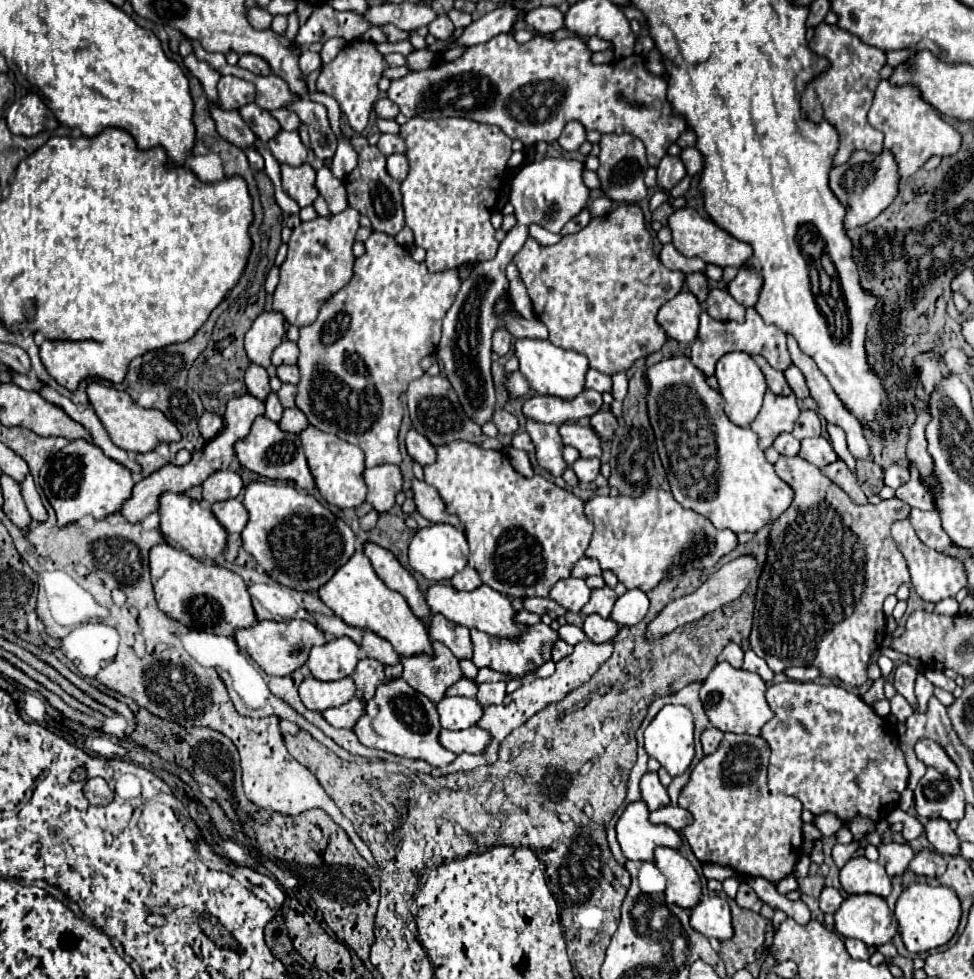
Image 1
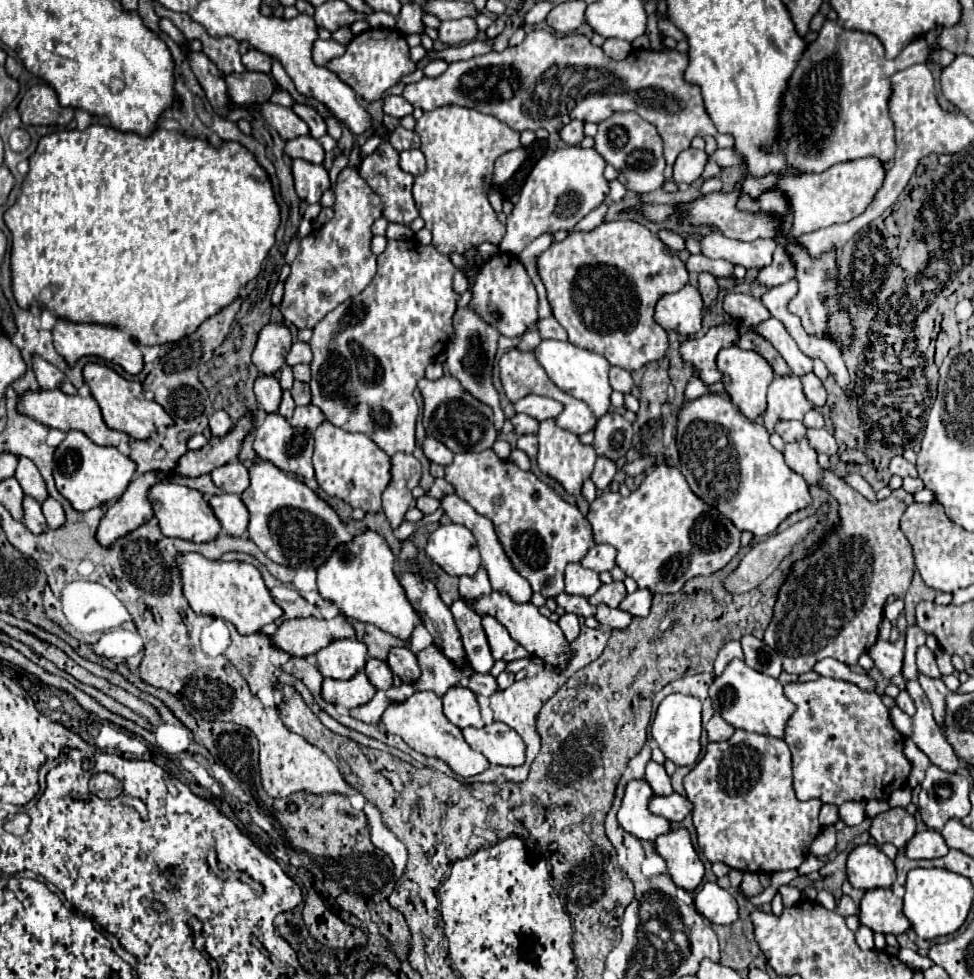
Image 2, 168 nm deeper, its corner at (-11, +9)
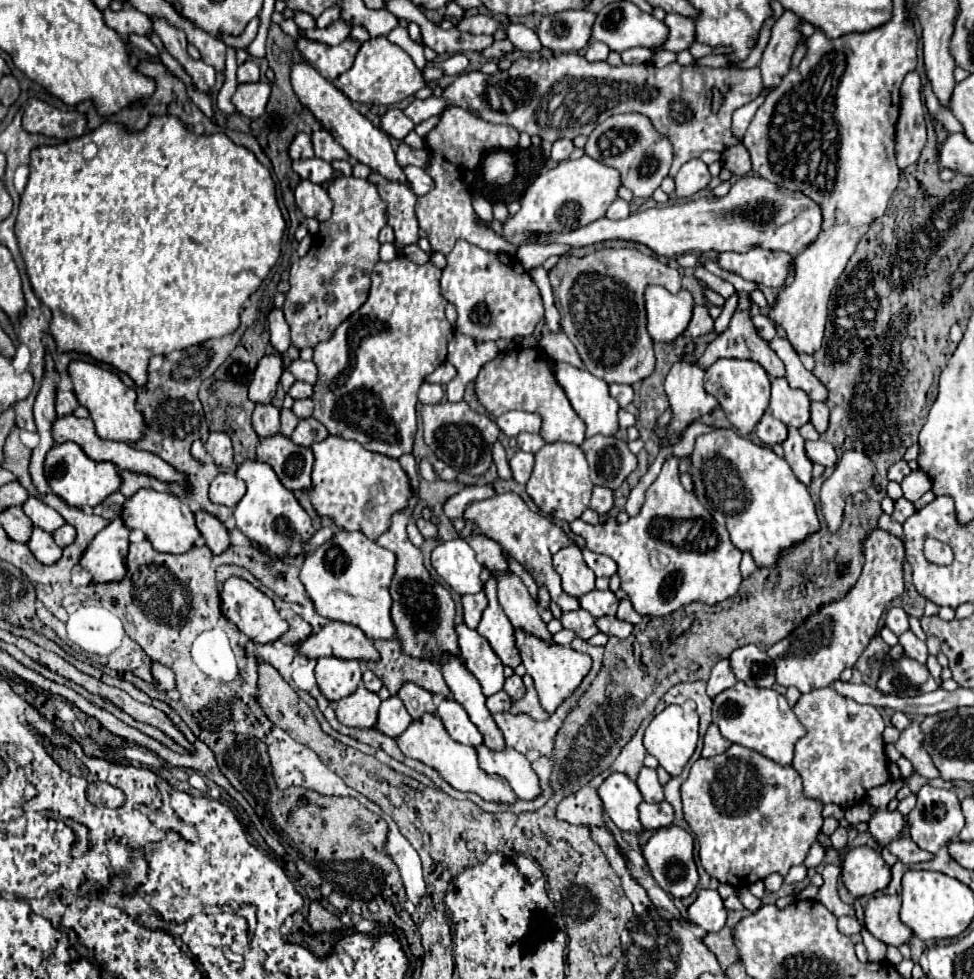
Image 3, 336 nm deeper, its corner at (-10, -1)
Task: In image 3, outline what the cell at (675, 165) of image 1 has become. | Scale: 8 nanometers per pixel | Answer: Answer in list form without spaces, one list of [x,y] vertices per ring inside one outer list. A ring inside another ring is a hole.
[[[689,160],[681,166],[681,170],[675,176],[675,194],[679,198],[689,198],[703,190],[711,182],[711,174],[707,170],[707,164],[701,160]]]

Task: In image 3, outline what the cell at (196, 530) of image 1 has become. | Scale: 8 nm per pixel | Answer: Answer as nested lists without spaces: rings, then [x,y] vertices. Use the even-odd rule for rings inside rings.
[[[137,490],[129,500],[125,500],[125,504],[121,508],[121,520],[129,530],[141,530],[157,552],[183,554],[201,536],[201,534],[197,534],[197,526],[193,522],[191,508],[169,492]]]

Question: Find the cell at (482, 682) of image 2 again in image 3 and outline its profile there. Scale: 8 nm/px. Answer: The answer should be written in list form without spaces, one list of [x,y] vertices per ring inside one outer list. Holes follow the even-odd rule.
[[[497,692],[497,694],[493,694],[493,696],[489,696],[487,698],[487,708],[491,710],[491,714],[495,714],[495,712],[505,712],[505,710],[509,710],[511,708],[511,698],[509,698],[509,694],[507,692]]]

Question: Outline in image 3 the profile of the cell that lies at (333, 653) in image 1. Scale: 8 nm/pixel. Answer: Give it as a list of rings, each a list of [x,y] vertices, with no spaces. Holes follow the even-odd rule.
[[[319,658],[315,676],[321,694],[331,702],[339,702],[353,694],[361,684],[361,668],[357,660],[345,662],[339,658]]]

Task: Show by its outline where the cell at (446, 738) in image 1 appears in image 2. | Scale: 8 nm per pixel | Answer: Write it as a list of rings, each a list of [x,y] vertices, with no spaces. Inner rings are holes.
[[[492,722],[482,728],[464,728],[464,740],[476,750],[482,752],[490,764],[518,766],[524,762],[524,742],[522,738],[506,724]]]

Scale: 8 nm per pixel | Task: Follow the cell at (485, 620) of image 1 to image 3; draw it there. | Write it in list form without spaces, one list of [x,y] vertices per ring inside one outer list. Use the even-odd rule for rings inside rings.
[[[517,630],[517,648],[523,658],[523,666],[527,668],[527,674],[533,678],[533,686],[537,690],[541,708],[547,714],[553,714],[581,684],[581,680],[591,670],[591,656],[579,654],[569,646],[547,646],[539,638],[533,638],[531,634],[525,634],[523,630]]]

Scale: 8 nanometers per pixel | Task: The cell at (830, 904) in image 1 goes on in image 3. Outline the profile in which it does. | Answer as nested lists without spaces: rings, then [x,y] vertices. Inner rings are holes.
[[[849,916],[839,918],[839,932],[843,932],[845,936],[853,936],[859,930],[861,930],[861,924],[855,918],[849,918]]]

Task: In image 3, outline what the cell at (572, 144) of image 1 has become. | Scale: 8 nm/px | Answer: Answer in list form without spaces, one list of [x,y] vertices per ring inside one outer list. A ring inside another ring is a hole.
[[[561,138],[561,140],[555,140],[553,144],[553,150],[551,150],[551,160],[555,162],[561,162],[561,160],[567,160],[569,154],[573,152],[573,142],[567,140],[567,138]]]

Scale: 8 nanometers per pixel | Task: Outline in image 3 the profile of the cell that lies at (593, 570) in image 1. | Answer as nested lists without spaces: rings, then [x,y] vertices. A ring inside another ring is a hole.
[[[583,548],[583,558],[585,558],[585,564],[595,572],[595,576],[607,576],[609,578],[617,572],[617,564],[609,556],[595,554],[595,552]]]

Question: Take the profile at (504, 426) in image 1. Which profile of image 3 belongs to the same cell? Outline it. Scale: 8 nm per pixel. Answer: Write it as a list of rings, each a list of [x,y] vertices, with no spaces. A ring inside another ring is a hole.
[[[529,432],[519,434],[519,436],[517,436],[517,442],[519,442],[519,448],[521,448],[521,450],[531,452],[531,454],[539,452],[539,450],[543,448],[543,444],[545,444],[545,440],[543,440],[539,434],[529,434]]]

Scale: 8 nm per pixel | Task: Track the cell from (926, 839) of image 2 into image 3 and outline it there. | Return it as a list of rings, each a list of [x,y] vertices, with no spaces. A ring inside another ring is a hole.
[[[901,836],[897,840],[891,840],[887,844],[887,850],[891,854],[895,854],[903,864],[915,864],[915,862],[925,862],[925,860],[931,860],[933,854],[921,850],[911,838],[907,836]]]

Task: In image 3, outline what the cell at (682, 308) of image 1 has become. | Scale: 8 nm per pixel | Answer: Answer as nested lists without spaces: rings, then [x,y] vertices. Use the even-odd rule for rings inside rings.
[[[663,286],[645,288],[647,332],[653,342],[673,342],[673,338],[685,332],[691,320],[693,298],[687,290],[671,294]]]

